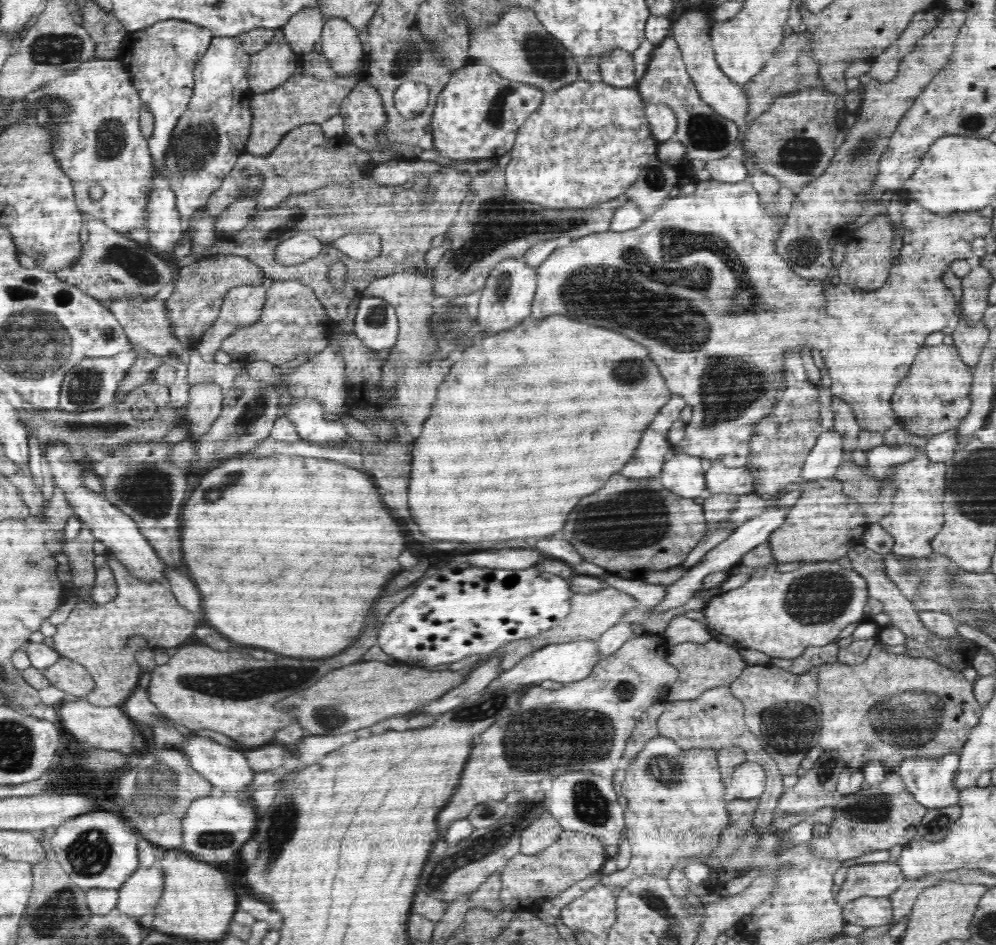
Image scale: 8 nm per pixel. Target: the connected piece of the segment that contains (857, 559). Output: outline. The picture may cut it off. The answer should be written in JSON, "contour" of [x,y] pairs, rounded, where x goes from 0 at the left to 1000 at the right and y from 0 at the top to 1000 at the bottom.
{"contour":[[[866,576],[856,578],[850,584],[850,589],[853,592],[855,602],[863,606],[871,618],[870,625],[873,632],[884,636],[888,640],[888,647],[894,653],[893,662],[903,665],[909,673],[908,684],[910,684],[910,694],[916,696],[936,696],[942,703],[966,711],[968,707],[972,707],[977,703],[978,694],[982,692],[984,684],[981,679],[972,677],[966,672],[947,675],[938,672],[927,659],[921,651],[919,642],[914,635],[911,635],[905,624],[892,612],[889,606],[887,596],[887,587],[869,580]]]}

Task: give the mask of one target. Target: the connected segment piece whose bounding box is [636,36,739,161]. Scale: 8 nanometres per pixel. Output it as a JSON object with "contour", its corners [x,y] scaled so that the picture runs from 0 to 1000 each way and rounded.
{"contour":[[[671,38],[659,48],[653,62],[649,78],[639,87],[639,92],[648,109],[665,109],[671,111],[681,131],[674,142],[676,149],[684,150],[689,156],[689,166],[695,169],[721,169],[729,167],[742,157],[742,132],[723,123],[714,112],[707,108],[690,77],[683,51],[677,40]]]}

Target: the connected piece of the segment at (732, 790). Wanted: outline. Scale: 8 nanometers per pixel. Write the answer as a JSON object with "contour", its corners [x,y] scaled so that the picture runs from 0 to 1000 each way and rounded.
{"contour":[[[755,805],[742,808],[735,818],[728,842],[735,846],[756,846],[762,843],[768,835],[769,816],[766,811]]]}

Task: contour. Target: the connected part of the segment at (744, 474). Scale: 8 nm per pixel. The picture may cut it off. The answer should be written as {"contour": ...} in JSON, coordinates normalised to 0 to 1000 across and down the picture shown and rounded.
{"contour":[[[715,490],[709,497],[709,516],[715,523],[755,523],[757,521],[757,506],[755,499],[749,495],[727,495],[727,490]]]}

